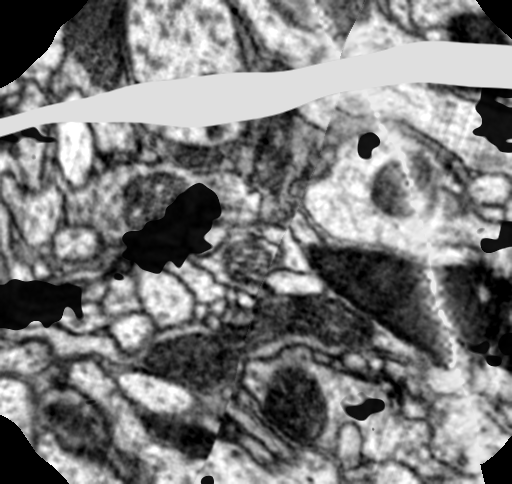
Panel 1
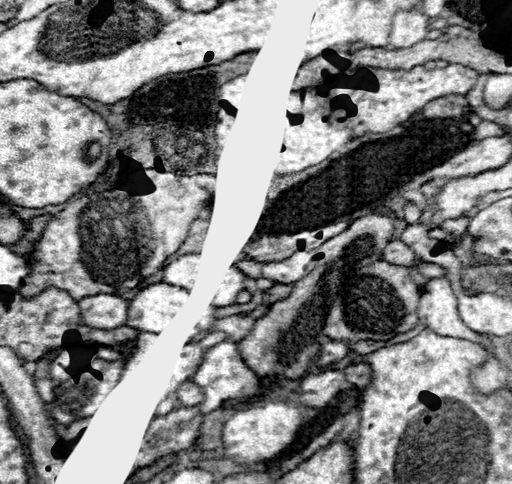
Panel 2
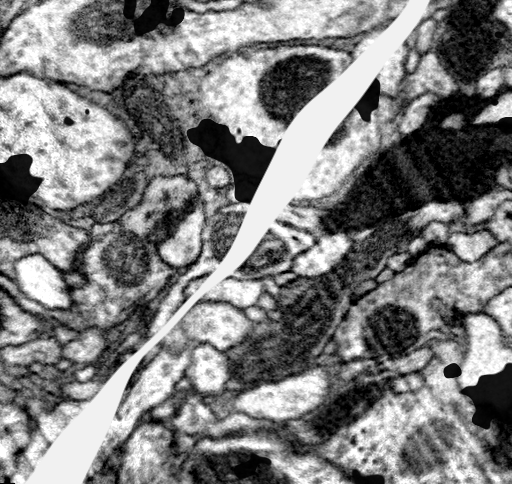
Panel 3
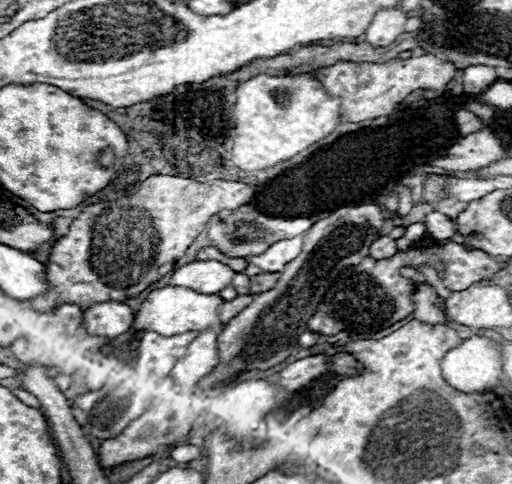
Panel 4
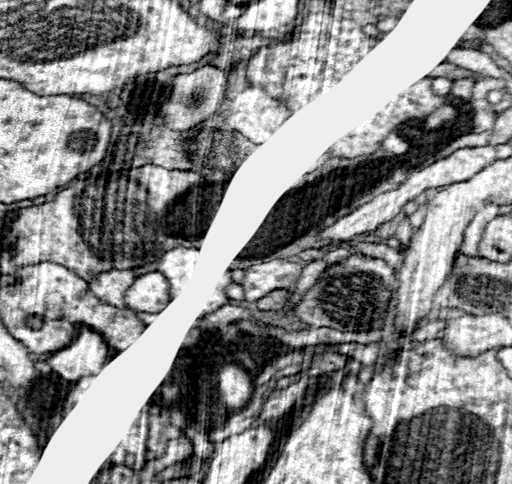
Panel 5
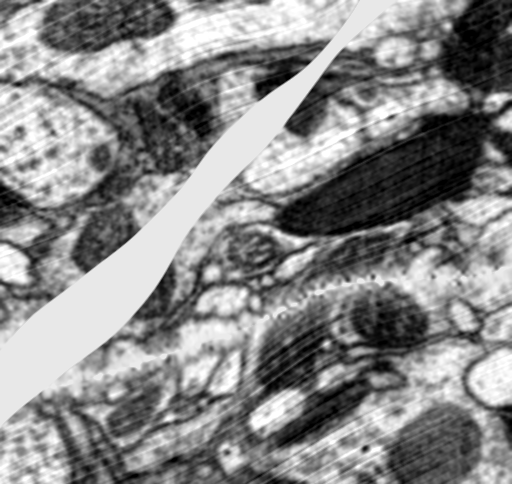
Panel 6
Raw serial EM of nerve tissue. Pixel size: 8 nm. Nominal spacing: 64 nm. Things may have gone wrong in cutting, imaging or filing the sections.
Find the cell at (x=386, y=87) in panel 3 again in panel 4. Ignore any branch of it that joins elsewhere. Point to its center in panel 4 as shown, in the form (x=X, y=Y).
(x=387, y=24)

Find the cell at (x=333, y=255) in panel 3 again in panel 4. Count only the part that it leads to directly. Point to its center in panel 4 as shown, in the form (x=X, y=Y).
(x=279, y=255)

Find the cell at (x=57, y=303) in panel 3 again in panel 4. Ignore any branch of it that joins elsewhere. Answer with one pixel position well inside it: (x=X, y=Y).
(x=20, y=276)

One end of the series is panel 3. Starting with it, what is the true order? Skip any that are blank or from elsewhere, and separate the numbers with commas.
3, 1, 6, 4, 2, 5

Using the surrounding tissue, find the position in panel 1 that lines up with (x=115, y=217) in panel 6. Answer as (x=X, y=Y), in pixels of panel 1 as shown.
(x=180, y=183)

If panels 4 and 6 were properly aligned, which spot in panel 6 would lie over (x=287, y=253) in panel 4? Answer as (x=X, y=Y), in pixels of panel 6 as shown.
(x=295, y=266)

